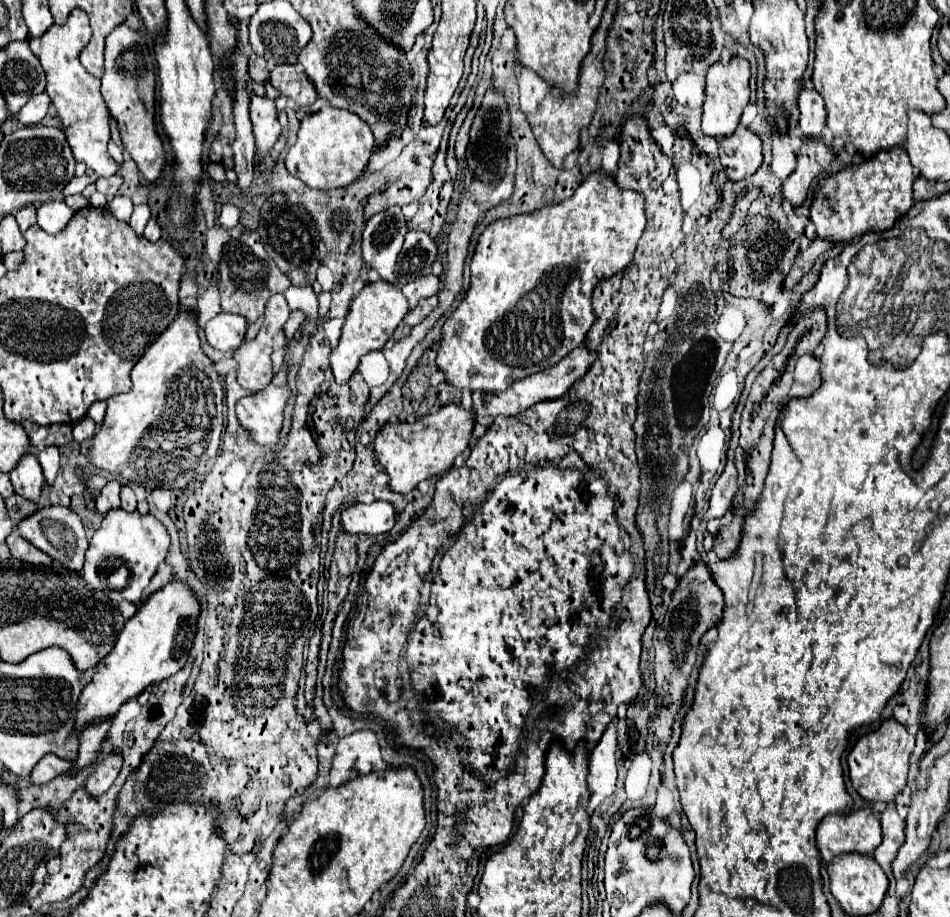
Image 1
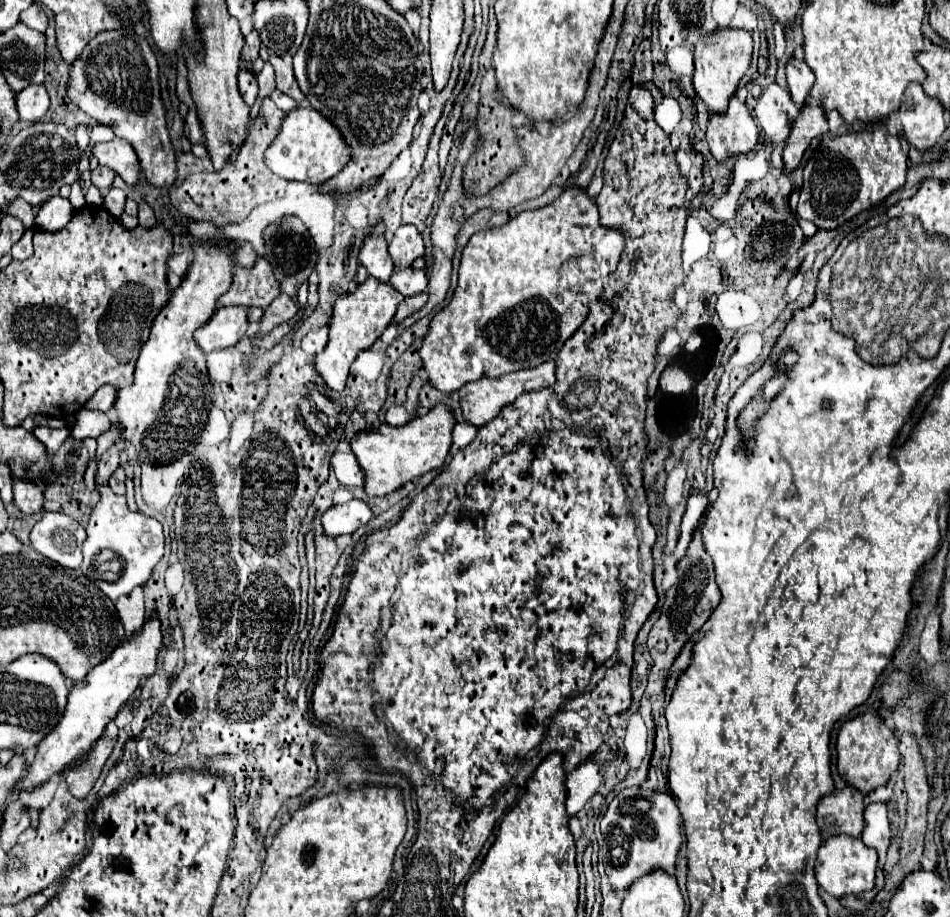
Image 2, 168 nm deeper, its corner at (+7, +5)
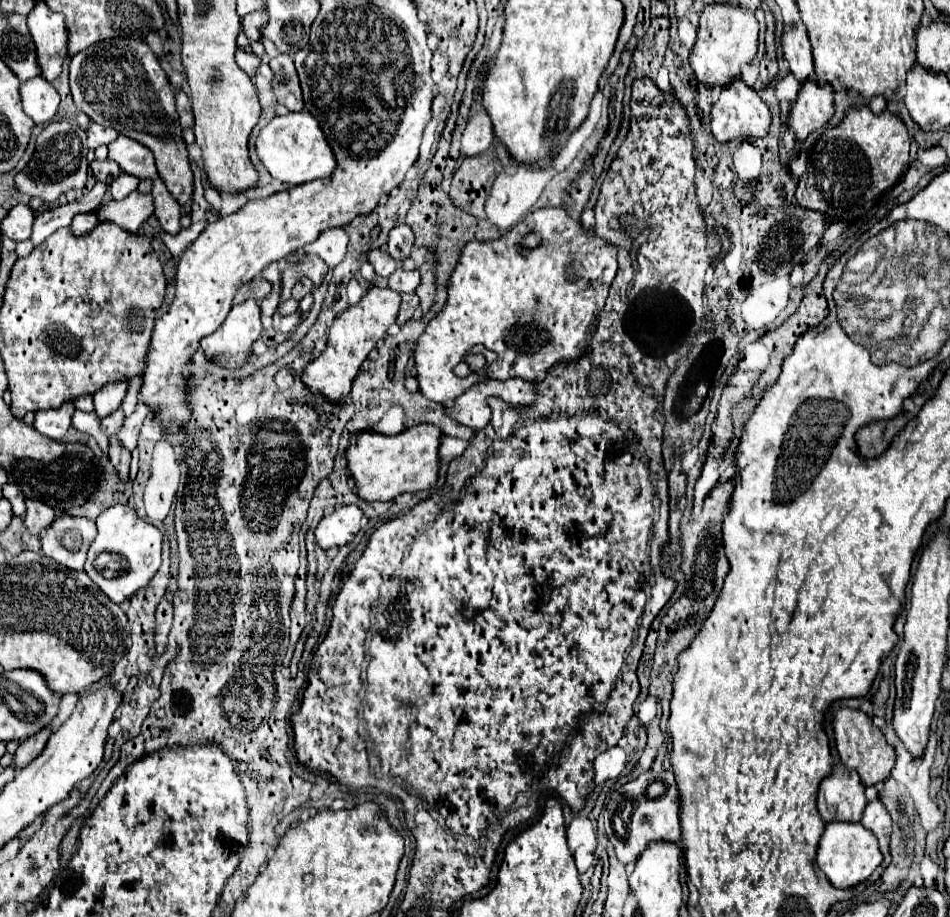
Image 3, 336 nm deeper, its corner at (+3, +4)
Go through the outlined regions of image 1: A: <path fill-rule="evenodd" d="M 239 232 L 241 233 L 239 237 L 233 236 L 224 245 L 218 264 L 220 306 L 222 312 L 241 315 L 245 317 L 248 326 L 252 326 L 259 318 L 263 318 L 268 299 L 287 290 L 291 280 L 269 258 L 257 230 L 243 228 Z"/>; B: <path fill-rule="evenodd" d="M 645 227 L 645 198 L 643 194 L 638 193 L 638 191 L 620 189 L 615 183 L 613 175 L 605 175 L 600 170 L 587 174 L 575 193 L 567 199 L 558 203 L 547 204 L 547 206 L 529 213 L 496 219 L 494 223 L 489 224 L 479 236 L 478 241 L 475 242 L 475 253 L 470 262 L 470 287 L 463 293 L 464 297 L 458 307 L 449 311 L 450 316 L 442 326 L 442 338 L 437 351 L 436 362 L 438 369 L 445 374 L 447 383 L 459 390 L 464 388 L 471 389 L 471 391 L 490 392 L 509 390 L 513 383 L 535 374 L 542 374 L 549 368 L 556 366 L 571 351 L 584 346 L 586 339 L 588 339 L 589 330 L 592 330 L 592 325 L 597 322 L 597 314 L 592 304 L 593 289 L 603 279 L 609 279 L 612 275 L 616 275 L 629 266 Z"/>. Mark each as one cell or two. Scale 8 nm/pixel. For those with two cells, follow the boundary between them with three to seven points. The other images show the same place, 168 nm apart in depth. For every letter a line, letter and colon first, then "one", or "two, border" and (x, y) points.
A: one
B: one

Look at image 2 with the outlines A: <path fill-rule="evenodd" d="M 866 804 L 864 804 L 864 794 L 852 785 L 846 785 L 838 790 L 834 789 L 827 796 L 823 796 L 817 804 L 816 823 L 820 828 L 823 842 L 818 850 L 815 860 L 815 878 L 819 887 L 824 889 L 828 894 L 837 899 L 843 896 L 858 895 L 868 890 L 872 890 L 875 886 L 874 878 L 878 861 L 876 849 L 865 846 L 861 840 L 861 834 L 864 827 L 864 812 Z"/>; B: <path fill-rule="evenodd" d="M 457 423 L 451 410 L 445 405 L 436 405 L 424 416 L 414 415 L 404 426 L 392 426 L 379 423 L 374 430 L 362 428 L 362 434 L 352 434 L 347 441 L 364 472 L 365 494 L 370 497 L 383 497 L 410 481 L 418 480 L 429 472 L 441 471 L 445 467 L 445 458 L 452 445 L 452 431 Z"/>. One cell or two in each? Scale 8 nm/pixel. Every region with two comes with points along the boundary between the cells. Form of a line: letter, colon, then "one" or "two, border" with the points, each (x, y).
A: two, border (860, 837), (850, 836), (847, 833), (838, 833), (823, 840)
B: one

